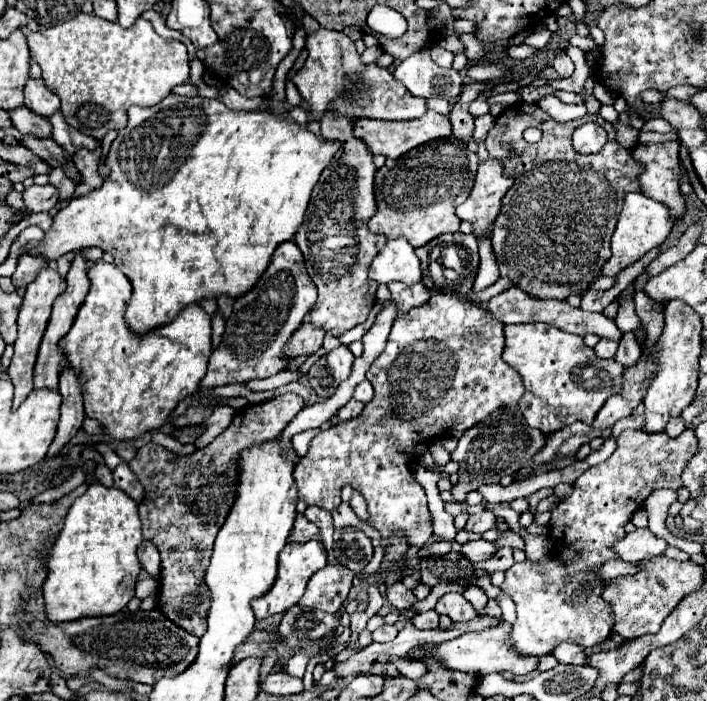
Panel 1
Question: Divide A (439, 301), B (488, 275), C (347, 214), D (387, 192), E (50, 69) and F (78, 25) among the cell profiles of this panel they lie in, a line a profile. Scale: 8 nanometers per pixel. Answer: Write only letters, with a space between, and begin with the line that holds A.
A
B
C
D
E F

